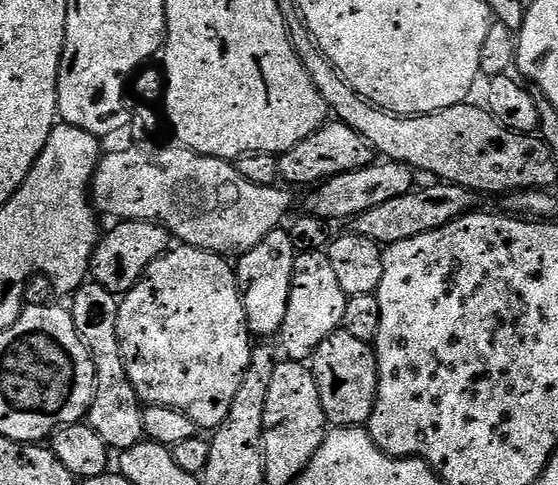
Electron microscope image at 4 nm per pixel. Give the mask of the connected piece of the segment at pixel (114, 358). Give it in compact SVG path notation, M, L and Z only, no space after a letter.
M87 282L73 293L74 304L69 305L72 318L76 322L76 330L90 352L92 362L98 371L98 381L94 391L94 401L90 407L88 423L111 450L131 448L146 439L144 430L144 407L138 399L136 390L128 378L128 370L124 366L124 358L120 350L120 334L118 333L119 297L115 293L104 290L104 286Z

